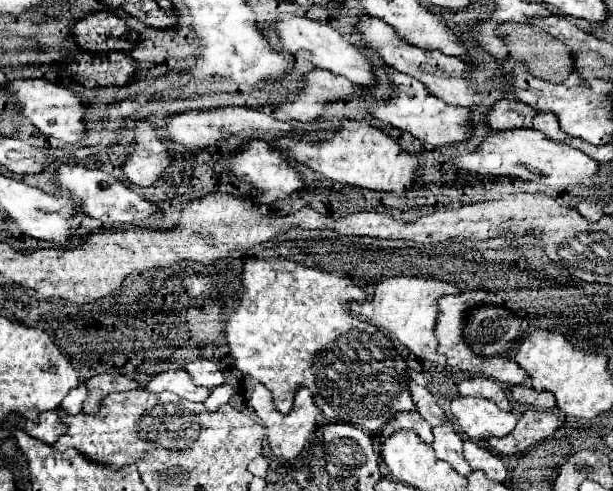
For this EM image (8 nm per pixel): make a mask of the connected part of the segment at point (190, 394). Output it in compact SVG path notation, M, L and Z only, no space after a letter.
M179 368L177 372L171 370L171 372L163 372L163 374L153 376L153 380L145 386L145 390L149 390L149 392L169 390L185 400L191 400L191 402L205 402L211 394L211 390L207 390L203 386L195 386L185 368Z

